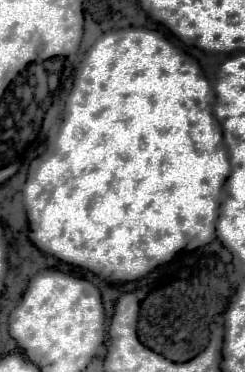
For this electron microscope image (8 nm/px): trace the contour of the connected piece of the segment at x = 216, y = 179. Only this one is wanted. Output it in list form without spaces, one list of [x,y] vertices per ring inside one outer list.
[[[119,29],[119,31],[113,31],[113,33],[107,33],[107,35],[103,35],[103,37],[101,37],[101,39],[99,39],[99,41],[97,41],[97,43],[95,43],[95,45],[93,45],[93,47],[91,47],[91,49],[89,49],[89,51],[87,51],[87,55],[85,55],[85,59],[83,59],[83,65],[81,65],[81,71],[79,71],[79,75],[77,75],[77,79],[75,79],[75,83],[73,83],[73,89],[71,89],[71,93],[69,93],[69,97],[67,97],[67,105],[65,105],[65,113],[63,113],[63,123],[61,123],[61,131],[59,131],[59,137],[57,137],[57,141],[55,141],[55,145],[51,145],[51,147],[49,147],[49,149],[47,149],[47,151],[45,151],[45,153],[43,153],[43,155],[41,155],[41,157],[37,157],[37,159],[33,159],[33,161],[31,161],[31,167],[29,167],[29,173],[27,173],[27,181],[25,181],[25,185],[23,185],[23,203],[25,203],[25,213],[27,213],[27,221],[29,221],[29,233],[27,233],[27,235],[29,235],[29,241],[31,241],[31,243],[33,243],[33,245],[35,245],[35,247],[37,247],[37,249],[39,249],[39,251],[41,251],[41,253],[45,253],[45,255],[53,255],[53,257],[55,257],[55,259],[59,259],[59,261],[63,261],[63,263],[67,263],[67,265],[73,265],[73,267],[81,267],[81,269],[87,269],[87,271],[91,271],[91,273],[95,273],[95,275],[99,275],[99,277],[101,277],[101,279],[105,279],[105,280],[104,280],[104,281],[103,281],[103,282],[106,282],[106,283],[108,283],[108,284],[111,284],[111,285],[112,285],[112,286],[115,286],[115,285],[117,285],[117,284],[120,284],[120,283],[126,283],[126,282],[134,282],[134,289],[133,289],[133,290],[132,290],[132,291],[135,291],[135,290],[136,290],[136,289],[135,289],[135,282],[138,282],[138,281],[140,281],[140,280],[142,280],[142,279],[143,279],[143,278],[145,278],[145,277],[148,277],[148,274],[149,274],[149,273],[151,273],[151,272],[152,272],[152,271],[154,271],[154,270],[155,270],[155,269],[158,269],[158,268],[160,268],[160,267],[162,267],[162,266],[163,266],[163,265],[166,265],[166,264],[168,264],[168,263],[170,263],[170,262],[172,262],[172,261],[174,261],[174,260],[175,260],[175,259],[176,259],[176,258],[177,258],[177,257],[178,257],[178,256],[181,256],[181,253],[182,253],[182,252],[194,252],[194,251],[196,251],[196,250],[197,250],[197,249],[202,249],[202,248],[203,248],[203,247],[205,247],[205,246],[207,246],[207,245],[208,245],[208,244],[210,244],[210,243],[212,243],[212,242],[213,242],[213,241],[214,241],[214,240],[216,240],[216,239],[217,239],[217,215],[219,215],[219,205],[221,205],[221,199],[223,199],[223,181],[225,181],[225,179],[227,179],[227,175],[229,175],[229,159],[227,159],[227,149],[225,149],[225,143],[223,143],[223,133],[221,133],[221,125],[219,125],[219,123],[217,123],[217,119],[215,119],[215,117],[213,117],[213,109],[211,109],[211,107],[213,107],[213,101],[215,101],[215,93],[213,93],[213,89],[211,89],[211,83],[210,83],[210,81],[209,81],[209,80],[208,80],[208,79],[205,79],[205,77],[203,77],[203,75],[201,75],[201,69],[199,69],[199,65],[197,65],[197,61],[195,61],[195,59],[193,59],[193,57],[189,57],[189,55],[185,55],[185,53],[183,53],[183,51],[179,51],[179,49],[177,49],[177,47],[175,47],[175,45],[173,45],[173,43],[171,43],[171,39],[169,39],[169,37],[165,37],[165,35],[163,35],[163,33],[159,33],[159,31],[147,31],[147,29]]]

